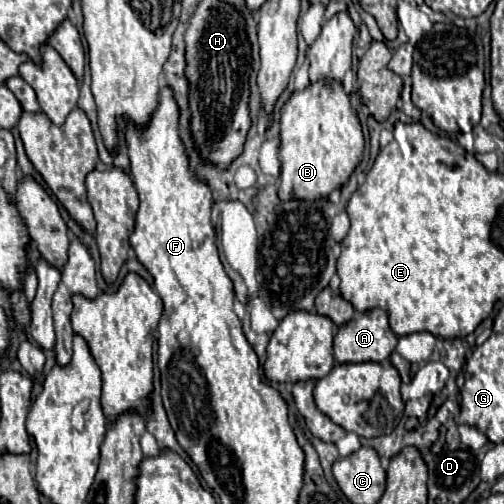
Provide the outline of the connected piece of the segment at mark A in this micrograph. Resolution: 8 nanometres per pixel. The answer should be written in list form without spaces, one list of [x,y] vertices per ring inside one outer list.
[[[381,308],[355,316],[351,322],[347,322],[347,326],[341,326],[333,338],[333,354],[335,354],[335,362],[339,364],[345,364],[345,362],[385,364],[389,362],[389,356],[395,350],[395,346],[397,346],[397,336],[391,332],[387,324],[387,314]]]

